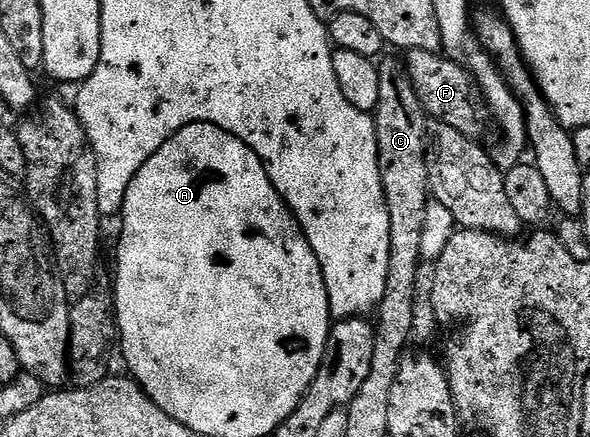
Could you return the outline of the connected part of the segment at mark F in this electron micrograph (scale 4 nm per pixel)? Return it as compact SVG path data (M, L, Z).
M407 51L406 65L414 92L418 92L418 100L431 121L450 124L450 128L462 132L462 136L479 139L484 130L484 118L480 115L482 98L477 83L469 71L467 74L458 63L443 56L448 57L440 52Z

